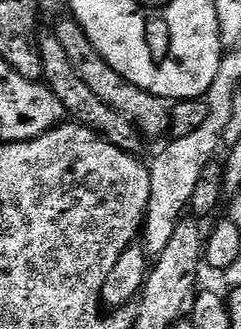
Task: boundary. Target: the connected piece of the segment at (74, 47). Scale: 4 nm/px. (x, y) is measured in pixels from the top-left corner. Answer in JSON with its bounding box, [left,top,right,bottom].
[57,18,171,137]

